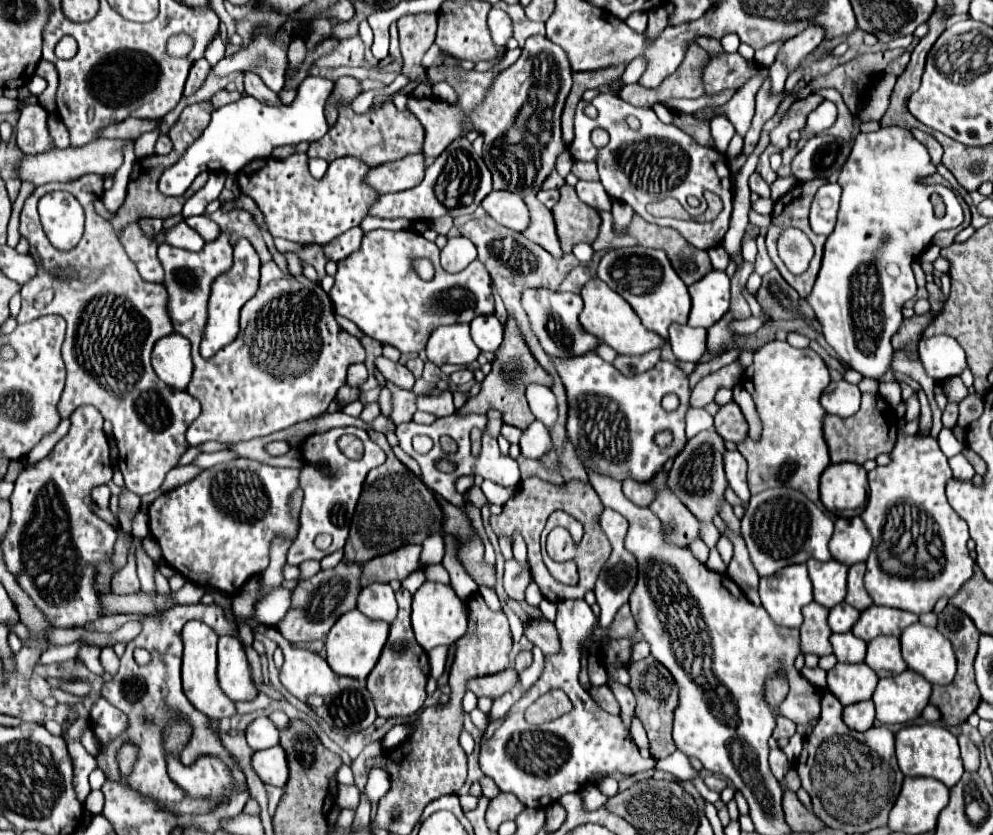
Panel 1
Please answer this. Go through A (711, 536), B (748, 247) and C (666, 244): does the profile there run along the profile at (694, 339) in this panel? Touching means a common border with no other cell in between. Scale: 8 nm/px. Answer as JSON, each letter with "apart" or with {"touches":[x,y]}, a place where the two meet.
{"A":"apart","B":"apart","C":"apart"}

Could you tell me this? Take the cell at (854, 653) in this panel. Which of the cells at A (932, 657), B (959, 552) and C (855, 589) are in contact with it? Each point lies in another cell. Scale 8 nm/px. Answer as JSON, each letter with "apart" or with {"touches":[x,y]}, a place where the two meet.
{"A":"apart","B":"apart","C":"apart"}

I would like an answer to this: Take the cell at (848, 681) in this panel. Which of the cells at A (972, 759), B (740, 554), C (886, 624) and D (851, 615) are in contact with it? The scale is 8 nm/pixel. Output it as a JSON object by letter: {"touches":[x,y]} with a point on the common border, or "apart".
{"A":"apart","B":"apart","C":"apart","D":"apart"}

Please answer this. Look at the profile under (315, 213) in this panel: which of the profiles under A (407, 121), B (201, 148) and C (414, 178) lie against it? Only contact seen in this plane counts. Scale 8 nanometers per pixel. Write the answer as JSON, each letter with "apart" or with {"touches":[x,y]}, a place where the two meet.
{"A":{"touches":[353,158]},"B":{"touches":[253,160]},"C":{"touches":[368,184]}}

